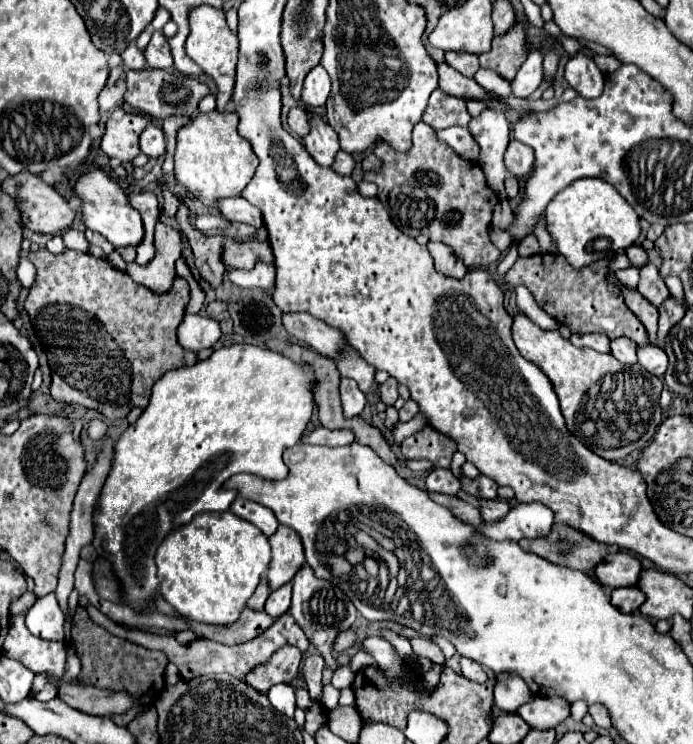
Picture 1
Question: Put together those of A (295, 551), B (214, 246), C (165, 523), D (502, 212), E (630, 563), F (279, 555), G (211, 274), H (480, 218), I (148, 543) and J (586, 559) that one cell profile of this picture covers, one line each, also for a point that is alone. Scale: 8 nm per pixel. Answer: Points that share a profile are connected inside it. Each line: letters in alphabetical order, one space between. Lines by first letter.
A F
B G
C I
D
E
H
J

